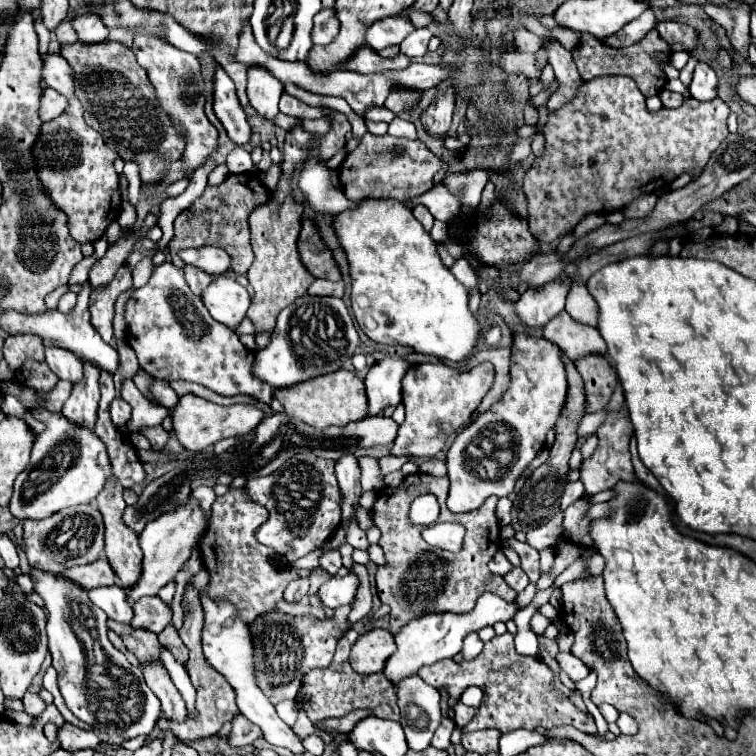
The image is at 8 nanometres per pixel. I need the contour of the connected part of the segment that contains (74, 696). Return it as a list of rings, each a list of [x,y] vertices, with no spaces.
[[[31,569],[31,579],[35,585],[35,591],[45,599],[45,611],[49,613],[49,617],[47,617],[47,639],[49,639],[49,651],[53,655],[53,667],[59,673],[61,695],[63,695],[67,707],[75,713],[75,717],[79,717],[83,723],[97,725],[95,715],[91,711],[91,705],[89,705],[89,693],[87,693],[87,683],[85,683],[85,677],[87,677],[85,647],[79,639],[79,633],[91,633],[91,631],[97,633],[97,641],[101,643],[105,657],[113,665],[123,667],[127,673],[133,673],[133,677],[137,679],[139,689],[141,689],[139,711],[145,711],[145,715],[147,715],[147,711],[161,711],[157,695],[153,695],[153,691],[147,687],[147,683],[141,675],[141,667],[129,665],[125,655],[121,651],[113,649],[113,645],[107,641],[107,625],[105,625],[107,615],[99,607],[93,607],[93,603],[89,603],[87,591],[81,591],[81,587],[73,587],[73,583],[65,583],[65,579],[57,579],[57,575],[49,575],[49,573],[37,571],[37,569]]]

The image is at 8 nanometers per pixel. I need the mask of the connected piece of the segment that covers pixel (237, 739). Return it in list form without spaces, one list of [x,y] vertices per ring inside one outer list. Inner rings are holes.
[[[237,715],[233,719],[233,729],[227,737],[227,743],[233,747],[233,749],[241,749],[245,745],[251,745],[255,739],[261,739],[261,729],[259,727],[253,727],[253,723],[249,723],[249,719],[245,719],[243,715]]]

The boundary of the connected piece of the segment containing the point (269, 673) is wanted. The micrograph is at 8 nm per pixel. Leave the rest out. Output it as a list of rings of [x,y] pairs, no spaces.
[[[349,605],[339,607],[335,615],[325,621],[271,611],[269,615],[261,615],[261,619],[251,623],[253,639],[257,639],[257,651],[255,651],[257,685],[273,705],[285,699],[295,699],[303,675],[309,673],[311,669],[327,667],[333,661],[335,645],[339,637],[349,629],[347,625],[349,611],[351,611]]]

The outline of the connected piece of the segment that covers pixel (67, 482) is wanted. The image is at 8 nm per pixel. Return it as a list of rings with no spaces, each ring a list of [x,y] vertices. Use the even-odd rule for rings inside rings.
[[[31,409],[33,417],[47,425],[45,433],[37,435],[31,451],[31,463],[13,483],[13,497],[9,511],[17,519],[47,519],[65,507],[81,505],[93,501],[103,489],[103,481],[111,475],[111,463],[101,439],[73,427],[61,413],[51,413],[47,409]]]

